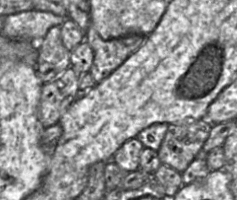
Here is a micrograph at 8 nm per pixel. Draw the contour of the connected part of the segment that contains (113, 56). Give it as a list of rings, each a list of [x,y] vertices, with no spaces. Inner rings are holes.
[[[93,25],[85,32],[85,41],[93,50],[93,64],[89,70],[96,84],[107,78],[132,53],[144,43],[142,35],[128,35],[117,39],[104,40]]]

